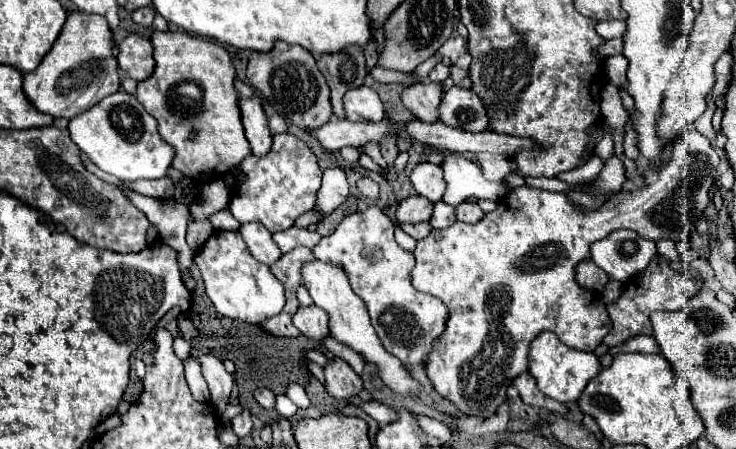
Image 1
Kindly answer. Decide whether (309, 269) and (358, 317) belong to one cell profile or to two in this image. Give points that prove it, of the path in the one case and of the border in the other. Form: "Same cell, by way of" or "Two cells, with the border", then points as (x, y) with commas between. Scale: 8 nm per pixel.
Same cell, by way of (332, 298)

